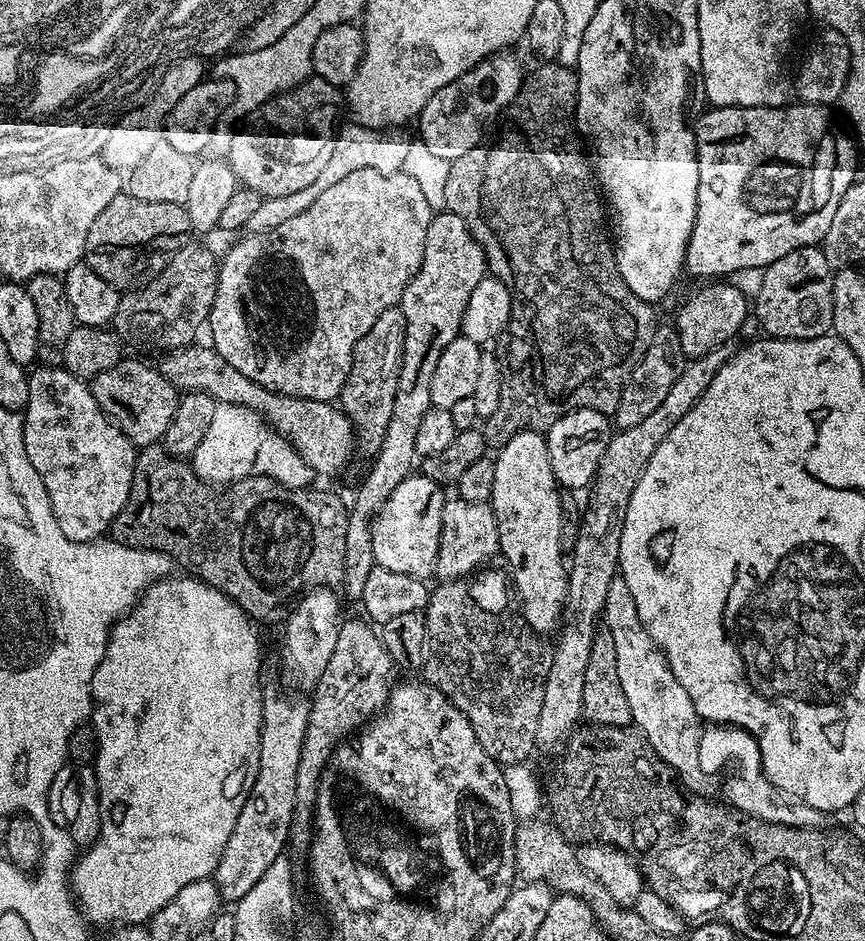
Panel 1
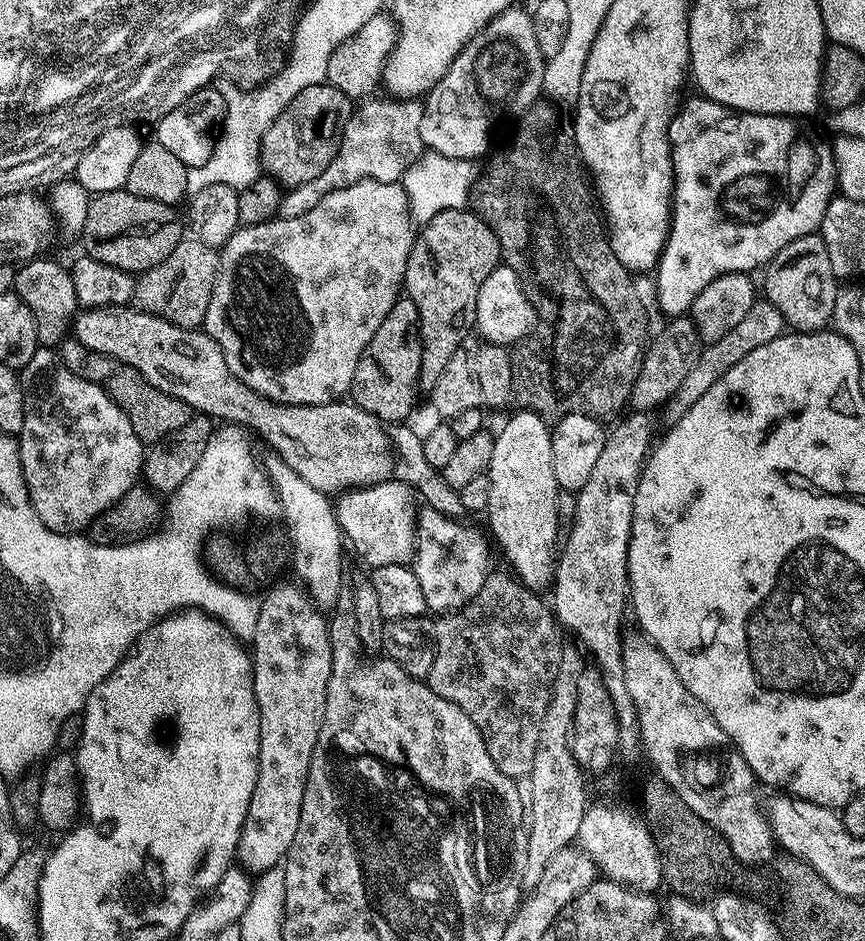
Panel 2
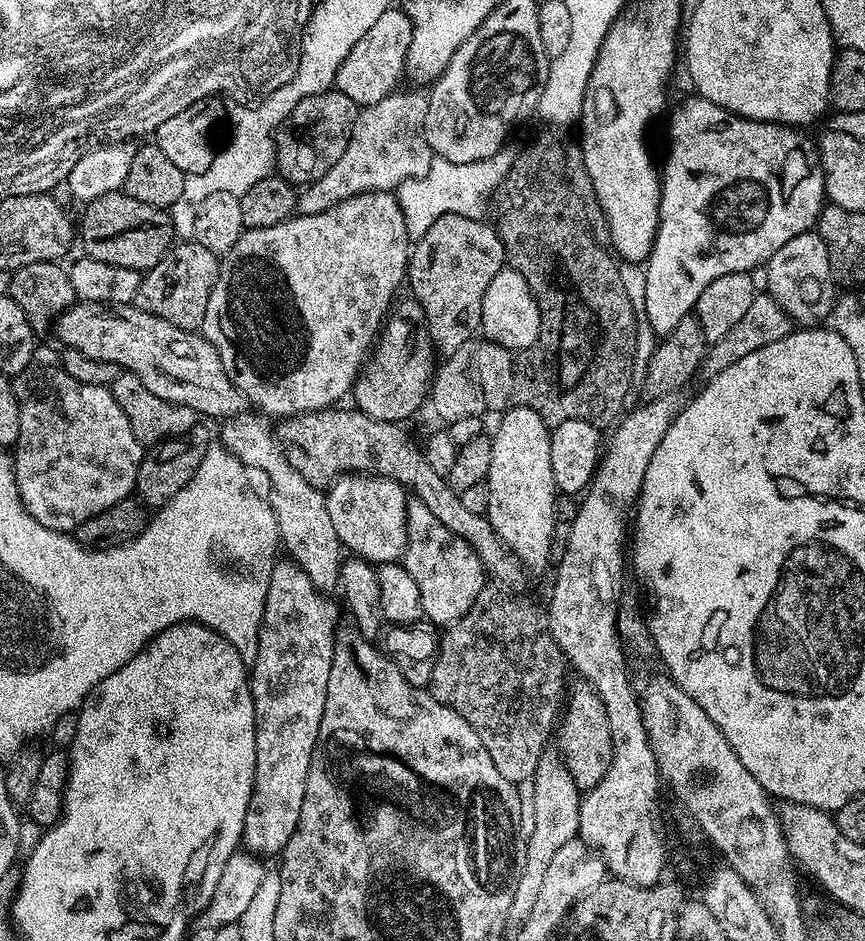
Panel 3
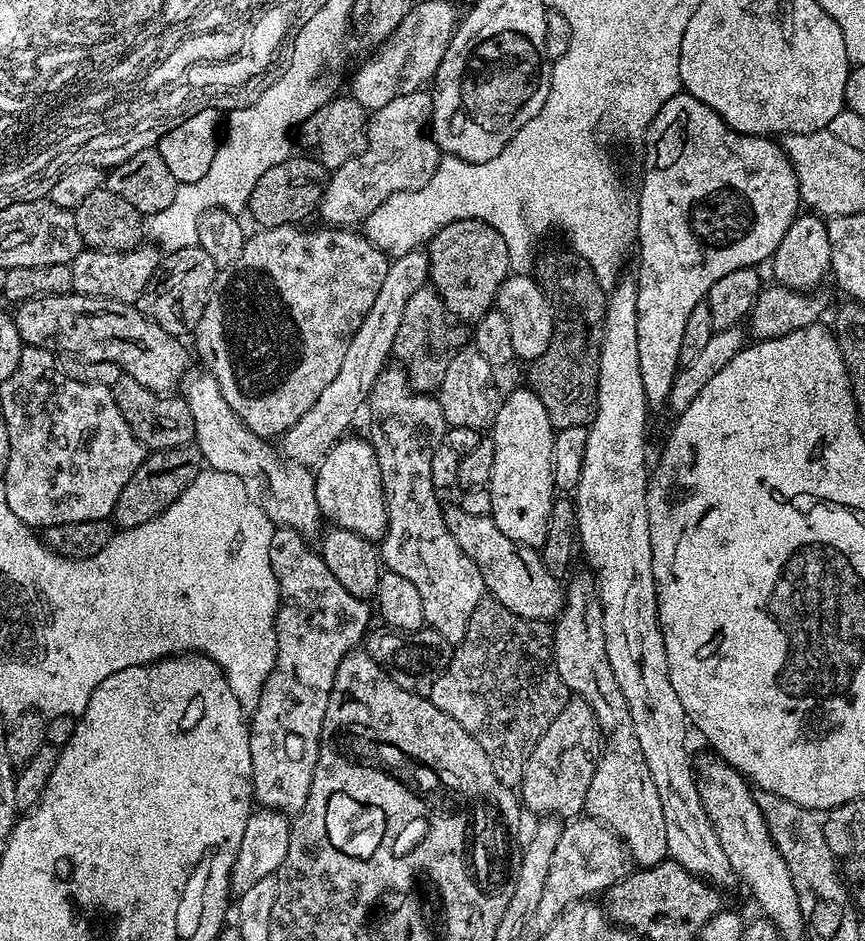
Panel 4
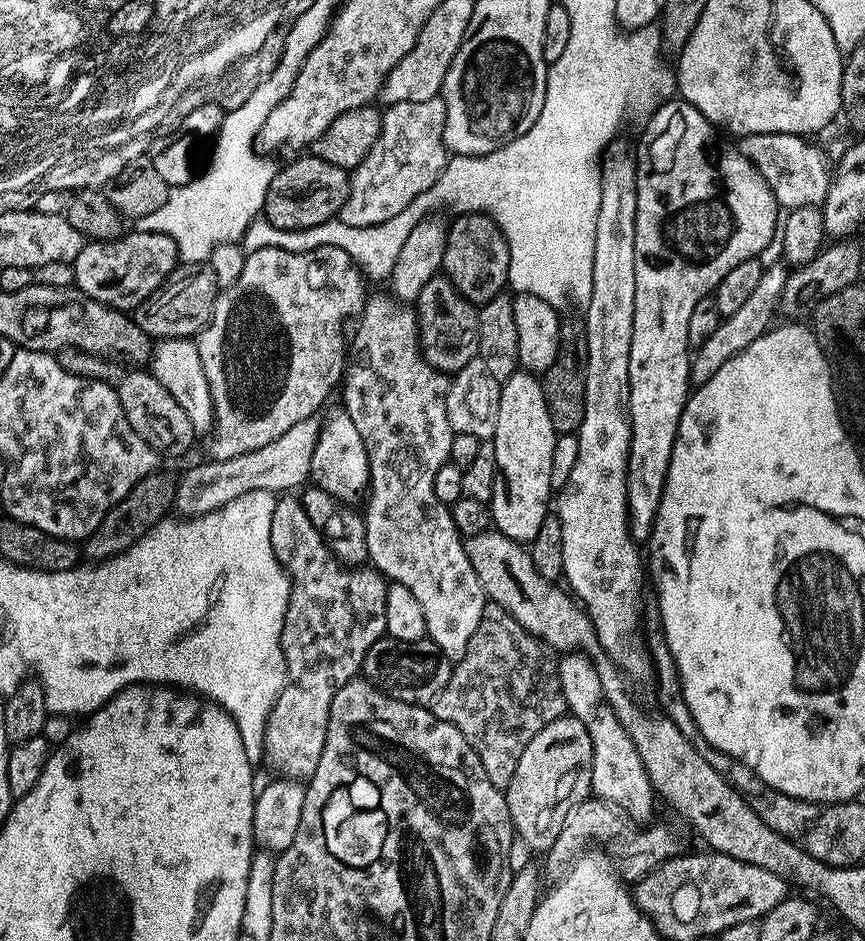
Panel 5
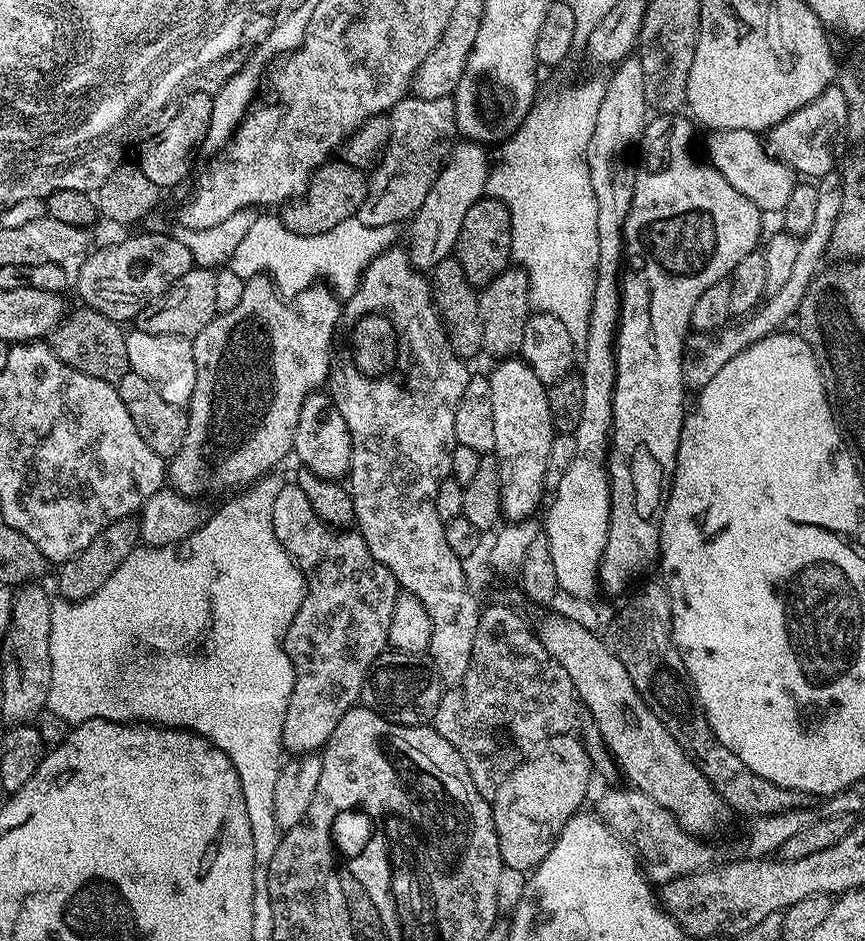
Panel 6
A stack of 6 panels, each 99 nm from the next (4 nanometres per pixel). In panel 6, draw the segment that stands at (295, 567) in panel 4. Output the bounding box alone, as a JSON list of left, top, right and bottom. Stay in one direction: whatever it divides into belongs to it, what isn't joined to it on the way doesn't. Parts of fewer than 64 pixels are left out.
[272,482,402,754]

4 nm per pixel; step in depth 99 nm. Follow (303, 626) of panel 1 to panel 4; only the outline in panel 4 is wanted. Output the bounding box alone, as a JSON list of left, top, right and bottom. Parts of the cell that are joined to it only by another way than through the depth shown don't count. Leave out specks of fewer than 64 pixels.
[182,370,322,538]

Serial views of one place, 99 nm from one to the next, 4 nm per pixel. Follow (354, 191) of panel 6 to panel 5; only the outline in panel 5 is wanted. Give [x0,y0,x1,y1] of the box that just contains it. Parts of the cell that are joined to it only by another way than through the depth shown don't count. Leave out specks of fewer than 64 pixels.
[262,154,351,231]

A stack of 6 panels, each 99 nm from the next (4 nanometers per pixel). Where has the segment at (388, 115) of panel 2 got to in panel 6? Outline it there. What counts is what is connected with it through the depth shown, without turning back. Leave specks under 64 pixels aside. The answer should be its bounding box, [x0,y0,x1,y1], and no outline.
[358,94,457,226]

